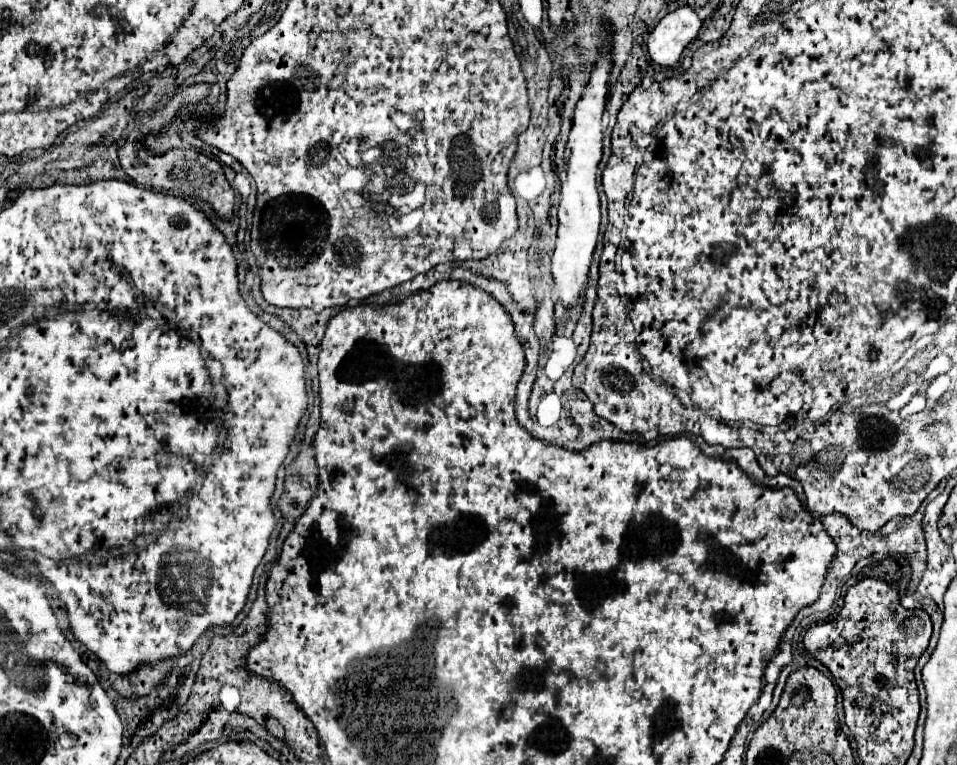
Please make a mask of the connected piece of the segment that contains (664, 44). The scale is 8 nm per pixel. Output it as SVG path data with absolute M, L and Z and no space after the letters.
M689 6L669 12L649 34L647 52L651 60L663 68L675 66L683 54L683 48L697 36L701 24L701 18Z

